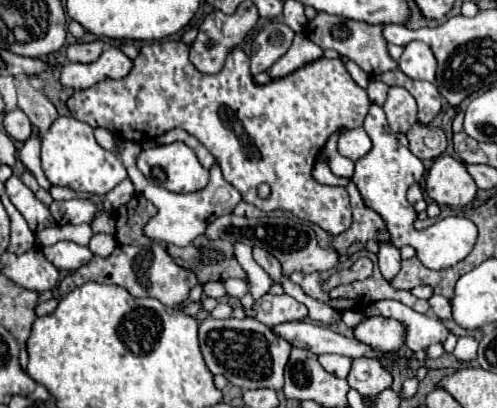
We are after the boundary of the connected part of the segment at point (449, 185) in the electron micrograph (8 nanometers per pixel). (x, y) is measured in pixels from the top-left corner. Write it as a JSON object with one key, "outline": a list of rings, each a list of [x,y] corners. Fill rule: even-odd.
{"outline":[[[438,156],[426,174],[426,194],[438,206],[460,208],[474,200],[478,188],[464,164],[452,156]]]}

